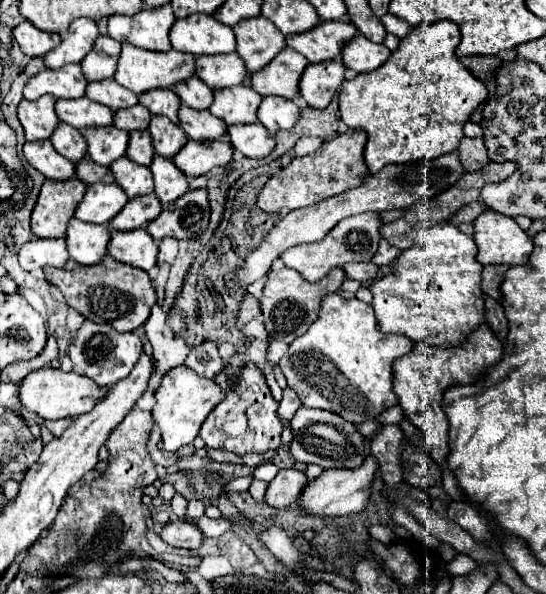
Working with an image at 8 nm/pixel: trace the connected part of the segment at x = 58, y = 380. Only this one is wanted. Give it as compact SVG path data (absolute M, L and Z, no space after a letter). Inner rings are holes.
M43 367L39 371L29 373L19 383L19 401L27 411L37 413L43 419L63 419L63 417L77 417L81 413L87 413L93 409L93 405L103 397L103 389L95 385L91 379L77 375L77 373L65 373L61 369Z

